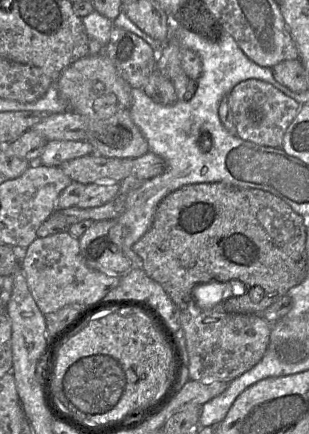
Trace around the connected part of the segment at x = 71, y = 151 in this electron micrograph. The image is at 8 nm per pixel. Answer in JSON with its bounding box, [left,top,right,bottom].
[37,141,92,167]

